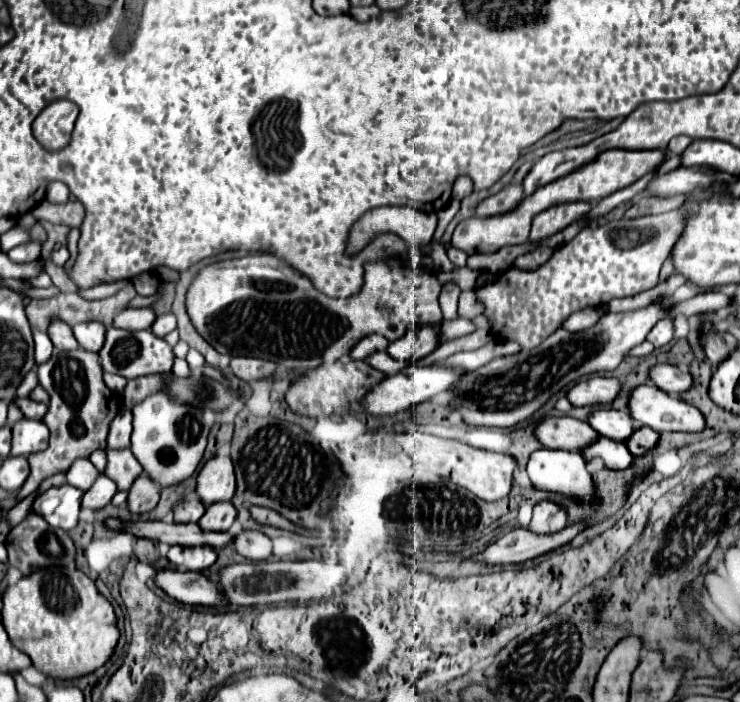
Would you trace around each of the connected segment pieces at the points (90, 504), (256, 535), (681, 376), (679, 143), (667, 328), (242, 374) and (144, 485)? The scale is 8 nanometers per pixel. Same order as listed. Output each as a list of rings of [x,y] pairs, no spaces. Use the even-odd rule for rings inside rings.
[[[98,474],[92,488],[86,490],[82,496],[82,508],[98,510],[98,508],[106,506],[114,494],[116,494],[116,484],[106,474]]]
[[[244,530],[236,536],[236,552],[248,560],[268,560],[272,556],[272,540],[256,530]]]
[[[658,364],[650,370],[650,378],[656,382],[660,390],[666,390],[672,396],[682,396],[694,386],[694,378],[690,372],[680,372],[678,366]]]
[[[676,136],[676,138],[672,138],[672,140],[670,140],[668,150],[670,150],[672,154],[682,154],[690,142],[692,142],[692,140],[690,140],[688,136]]]
[[[662,318],[656,322],[656,326],[650,330],[650,334],[646,336],[648,342],[654,344],[654,348],[660,348],[664,344],[668,344],[672,340],[672,322],[668,322],[668,318]]]
[[[236,356],[230,362],[230,370],[234,372],[234,376],[242,378],[244,382],[252,382],[252,380],[266,380],[272,378],[276,372],[276,362],[266,362],[262,358],[246,358],[246,356]]]
[[[140,474],[128,492],[128,508],[134,516],[138,516],[150,512],[158,504],[158,498],[160,486],[148,474]]]

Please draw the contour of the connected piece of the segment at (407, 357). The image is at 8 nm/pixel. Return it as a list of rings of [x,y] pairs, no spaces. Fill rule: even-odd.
[[[412,326],[404,338],[390,342],[386,352],[394,360],[416,362],[436,350],[438,344],[438,326]]]

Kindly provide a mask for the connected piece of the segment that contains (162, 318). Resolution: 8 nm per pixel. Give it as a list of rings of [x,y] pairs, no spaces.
[[[166,312],[166,314],[160,314],[156,318],[156,322],[152,324],[152,332],[160,338],[164,338],[166,334],[170,334],[172,330],[176,328],[176,316],[172,312]]]

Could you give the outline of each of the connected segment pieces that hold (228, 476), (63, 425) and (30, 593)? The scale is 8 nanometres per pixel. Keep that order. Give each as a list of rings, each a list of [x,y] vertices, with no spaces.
[[[214,456],[204,464],[198,474],[196,494],[204,502],[204,506],[232,500],[236,492],[236,476],[230,456]]]
[[[82,348],[74,352],[54,352],[48,362],[38,366],[38,380],[50,394],[50,410],[42,420],[50,428],[50,446],[44,452],[28,456],[30,476],[18,490],[20,500],[32,494],[42,480],[66,472],[76,458],[88,458],[98,448],[104,450],[108,426],[112,416],[118,412],[118,402],[112,400],[114,396],[102,380],[102,366],[96,352]]]
[[[52,566],[36,568],[28,576],[22,576],[16,584],[6,588],[2,596],[2,624],[12,644],[24,650],[40,672],[54,678],[74,678],[94,672],[110,658],[120,636],[116,628],[114,608],[102,594],[98,594],[96,584],[80,570],[56,568],[54,574]]]

